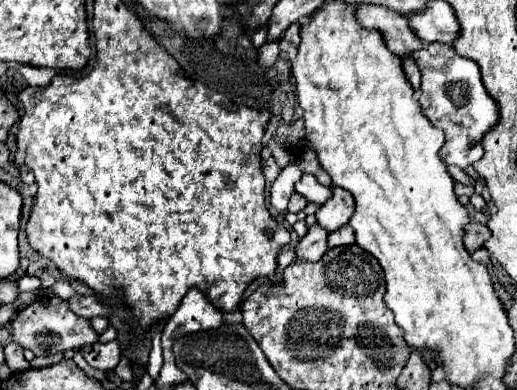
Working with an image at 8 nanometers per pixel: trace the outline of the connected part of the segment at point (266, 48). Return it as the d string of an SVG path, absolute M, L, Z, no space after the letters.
M266 42L259 49L258 62L262 67L271 67L279 58L279 42Z

